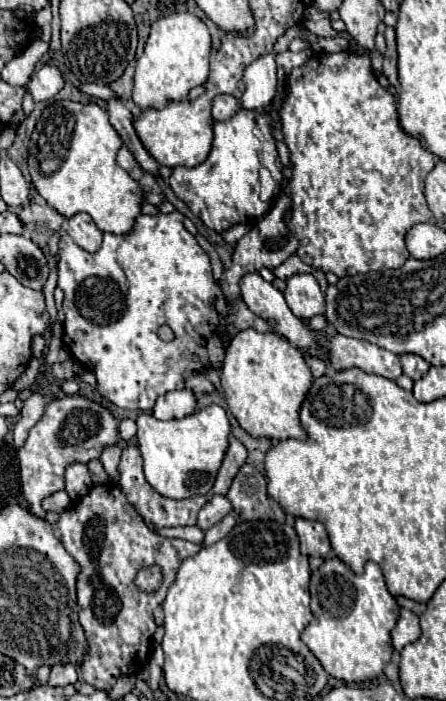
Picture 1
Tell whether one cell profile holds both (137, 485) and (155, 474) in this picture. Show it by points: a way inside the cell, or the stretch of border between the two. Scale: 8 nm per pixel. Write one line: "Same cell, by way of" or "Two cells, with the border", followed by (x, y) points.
Two cells, with the border (137, 445), (142, 456), (143, 472), (146, 476), (146, 481), (162, 497), (181, 501), (190, 497), (197, 497), (198, 495), (207, 496)

